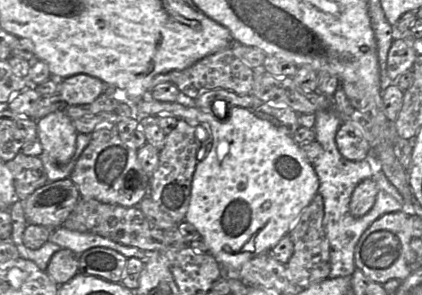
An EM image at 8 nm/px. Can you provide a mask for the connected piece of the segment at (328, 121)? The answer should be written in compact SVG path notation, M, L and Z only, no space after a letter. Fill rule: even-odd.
M335 110L315 113L315 140L321 145L321 153L312 163L319 179L318 192L323 198L323 225L330 244L330 273L328 278L351 277L356 269L355 246L364 231L380 216L403 209L403 205L383 190L379 190L372 208L361 217L354 217L349 210L350 198L355 187L364 179L373 176L366 159L352 161L345 159L337 149L335 136L342 121Z

